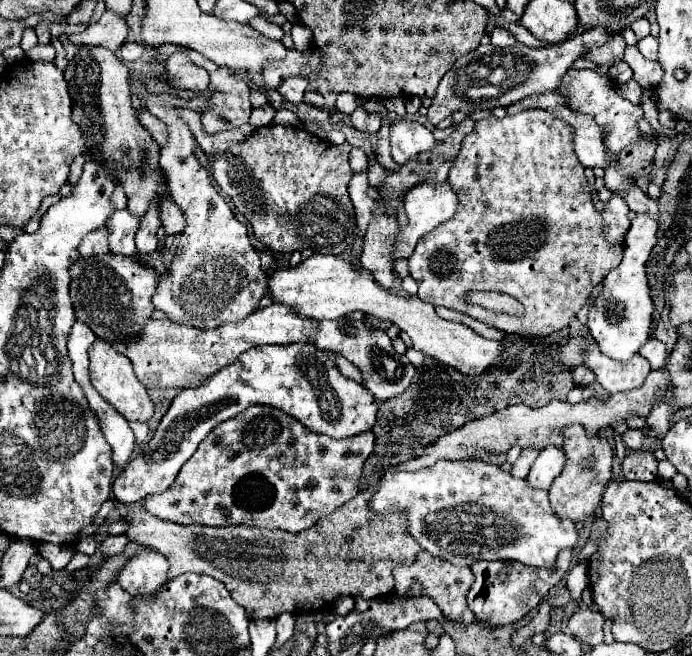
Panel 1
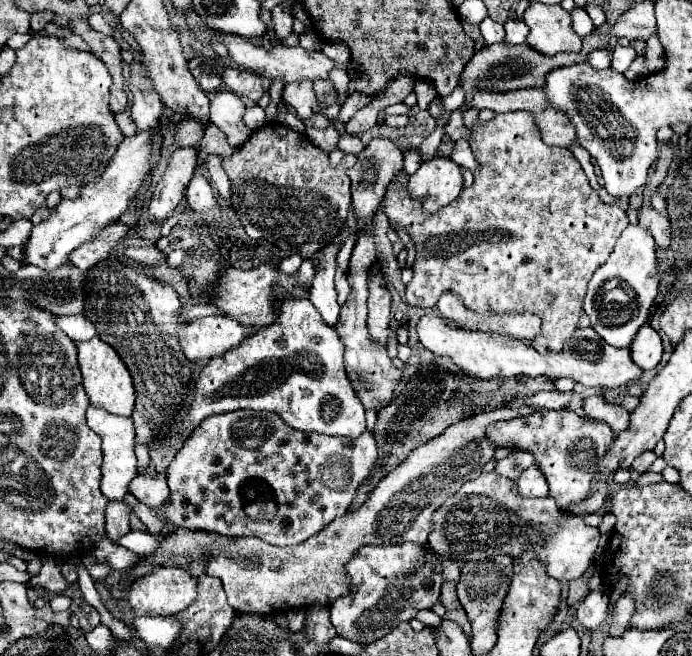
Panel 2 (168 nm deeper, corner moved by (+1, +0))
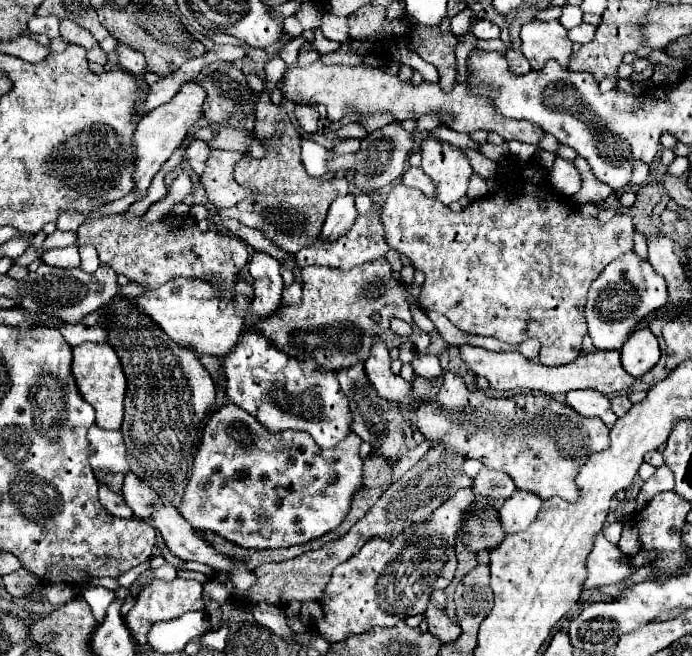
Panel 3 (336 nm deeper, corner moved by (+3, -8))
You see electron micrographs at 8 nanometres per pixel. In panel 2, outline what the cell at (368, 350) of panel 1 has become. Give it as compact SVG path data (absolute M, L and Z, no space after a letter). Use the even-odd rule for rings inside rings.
M342 236L340 240L334 240L334 244L328 244L320 252L320 264L314 276L314 284L310 288L310 302L318 308L322 320L330 326L336 326L340 312L336 304L336 288L334 288L334 270L336 270L336 254L340 250Z

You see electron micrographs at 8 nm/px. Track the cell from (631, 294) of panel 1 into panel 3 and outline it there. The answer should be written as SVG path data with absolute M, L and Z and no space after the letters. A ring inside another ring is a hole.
M634 250L626 252L612 264L606 266L602 276L594 280L588 302L586 302L586 320L588 320L588 334L592 336L596 348L600 350L618 350L622 348L624 340L630 336L634 326L652 310L666 304L666 284L660 274L654 272L648 260L636 256Z

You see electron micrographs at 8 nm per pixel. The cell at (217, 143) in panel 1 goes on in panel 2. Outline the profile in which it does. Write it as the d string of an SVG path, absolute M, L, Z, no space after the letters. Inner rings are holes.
M212 154L208 158L208 178L210 178L212 186L218 190L220 198L230 202L230 182L228 182L226 172L222 170L222 158L216 154Z

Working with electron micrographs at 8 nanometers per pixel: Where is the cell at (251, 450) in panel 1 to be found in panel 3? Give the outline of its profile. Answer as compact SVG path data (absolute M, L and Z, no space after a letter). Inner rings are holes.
M226 404L222 408L218 408L204 432L202 432L202 442L198 446L198 452L196 452L196 458L194 458L194 466L192 466L192 472L190 472L190 482L186 486L186 492L184 492L184 498L182 498L182 506L180 506L180 514L198 530L210 530L242 548L256 548L256 550L262 550L262 548L288 548L288 546L294 546L294 544L304 544L304 542L310 542L314 538L320 538L324 536L326 532L334 530L342 520L344 516L348 514L350 510L350 500L354 496L354 492L358 490L360 482L362 482L362 458L358 456L358 450L360 450L360 444L362 444L362 438L354 432L350 432L338 446L330 448L330 450L324 450L320 448L312 436L308 436L306 432L294 432L294 430L284 430L284 432L276 432L276 434L270 434L254 416L250 416L248 412L244 412L242 408L234 406L234 404Z

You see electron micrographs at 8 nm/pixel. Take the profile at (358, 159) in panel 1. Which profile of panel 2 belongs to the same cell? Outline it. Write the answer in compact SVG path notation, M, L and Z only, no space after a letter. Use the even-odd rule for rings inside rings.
M342 134L340 140L338 140L338 148L340 150L346 150L346 152L352 152L352 154L360 154L364 150L364 144L360 142L360 138L356 136L350 136L350 134Z

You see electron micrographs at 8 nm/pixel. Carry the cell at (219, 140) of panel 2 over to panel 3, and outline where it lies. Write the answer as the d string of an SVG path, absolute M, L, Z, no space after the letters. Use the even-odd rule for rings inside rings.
M212 150L206 162L206 170L200 176L200 184L204 186L210 204L216 208L232 208L246 200L252 190L234 180L234 166L244 160L246 154L230 152L230 150Z

